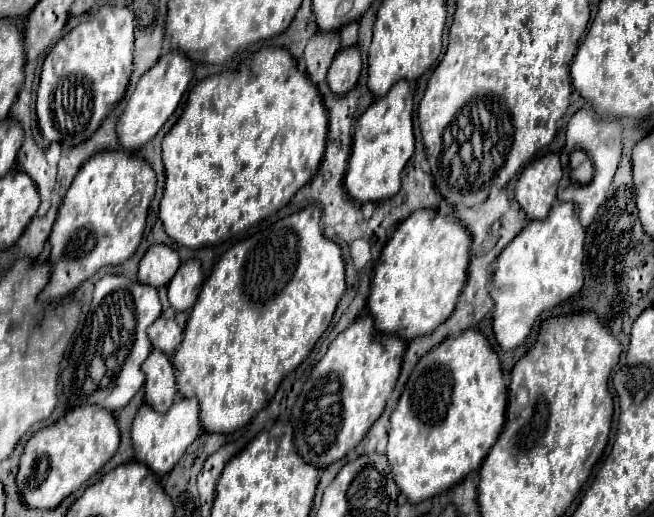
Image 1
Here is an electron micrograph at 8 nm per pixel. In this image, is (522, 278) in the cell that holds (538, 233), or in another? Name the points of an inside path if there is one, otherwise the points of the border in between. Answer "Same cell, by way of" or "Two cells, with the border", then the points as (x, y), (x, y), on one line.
Same cell, by way of (529, 256)

